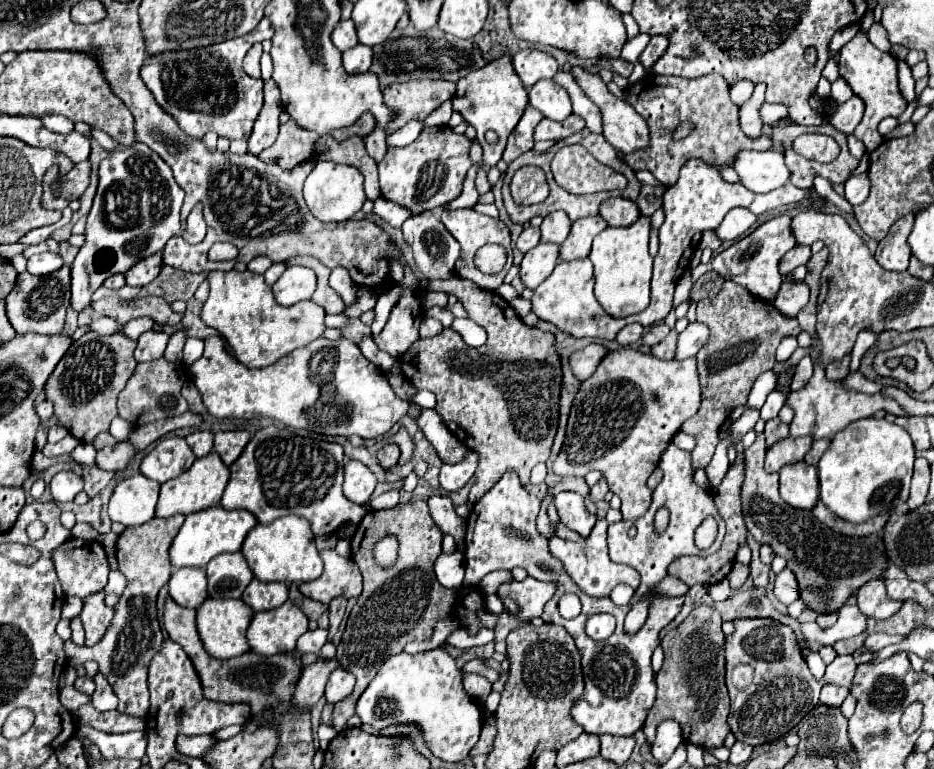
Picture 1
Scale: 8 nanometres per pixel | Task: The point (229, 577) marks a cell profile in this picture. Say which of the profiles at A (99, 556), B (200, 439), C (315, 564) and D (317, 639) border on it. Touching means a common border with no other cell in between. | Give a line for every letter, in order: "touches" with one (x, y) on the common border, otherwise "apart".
A: apart
B: apart
C: touches (247, 563)
D: apart

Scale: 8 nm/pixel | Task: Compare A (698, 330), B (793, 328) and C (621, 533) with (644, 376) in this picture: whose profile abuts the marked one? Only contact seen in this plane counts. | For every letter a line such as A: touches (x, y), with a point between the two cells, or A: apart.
A: touches (683, 359)
B: touches (700, 393)
C: touches (644, 513)

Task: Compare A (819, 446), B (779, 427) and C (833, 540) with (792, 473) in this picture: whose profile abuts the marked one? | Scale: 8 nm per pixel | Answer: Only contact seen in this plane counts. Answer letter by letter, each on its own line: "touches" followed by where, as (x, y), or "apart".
A: touches (809, 463)
B: apart
C: touches (785, 501)

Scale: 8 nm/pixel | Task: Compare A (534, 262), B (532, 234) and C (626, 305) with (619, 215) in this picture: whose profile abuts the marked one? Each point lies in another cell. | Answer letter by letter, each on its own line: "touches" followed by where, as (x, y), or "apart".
A: apart
B: apart
C: touches (625, 226)

